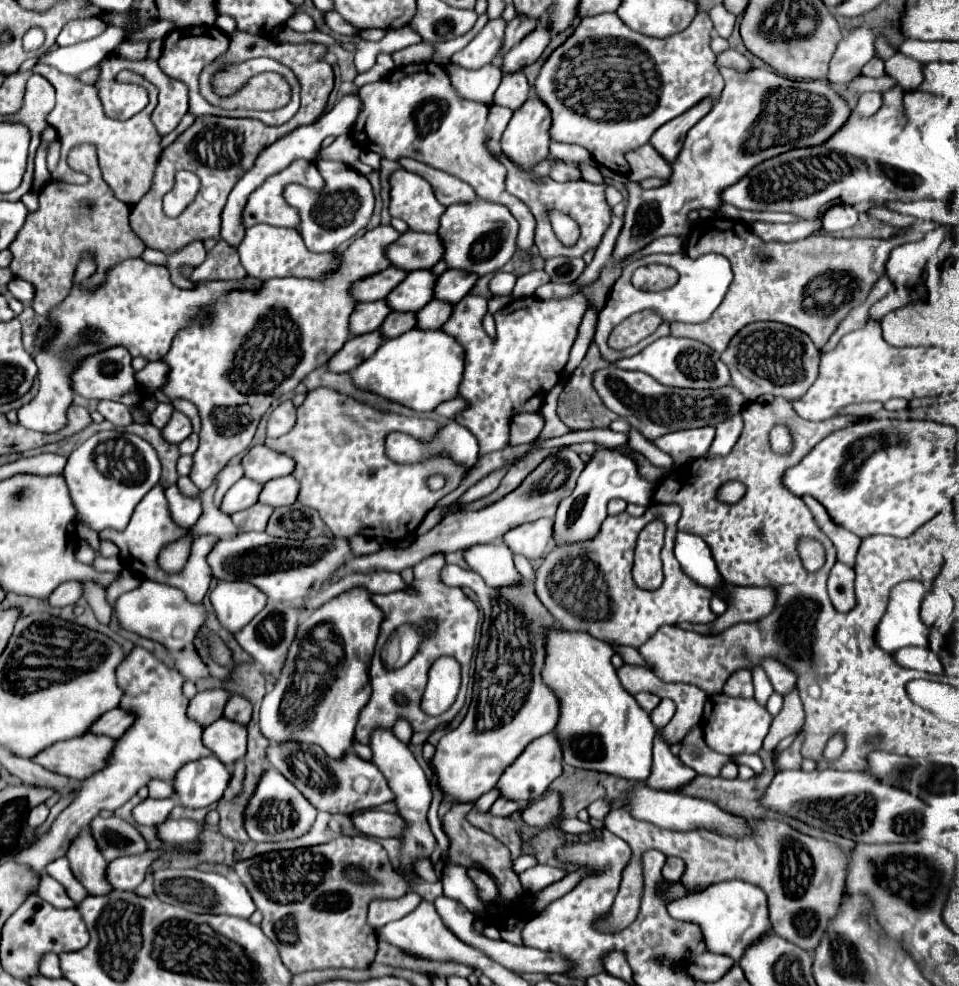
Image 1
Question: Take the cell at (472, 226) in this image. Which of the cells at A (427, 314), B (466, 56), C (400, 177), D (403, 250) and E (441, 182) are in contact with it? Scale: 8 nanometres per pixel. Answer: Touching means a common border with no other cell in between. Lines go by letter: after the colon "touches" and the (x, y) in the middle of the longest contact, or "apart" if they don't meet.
A: apart
B: apart
C: touches (440, 219)
D: touches (441, 244)
E: touches (462, 202)

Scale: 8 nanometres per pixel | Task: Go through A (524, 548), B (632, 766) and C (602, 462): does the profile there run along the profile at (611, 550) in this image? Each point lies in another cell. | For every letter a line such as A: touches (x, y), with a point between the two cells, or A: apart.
A: touches (545, 552)
B: touches (586, 633)
C: touches (579, 542)

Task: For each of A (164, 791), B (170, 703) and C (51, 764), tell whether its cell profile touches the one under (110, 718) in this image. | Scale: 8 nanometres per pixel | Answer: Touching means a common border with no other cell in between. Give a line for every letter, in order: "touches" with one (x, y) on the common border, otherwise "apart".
A: apart
B: touches (130, 725)
C: touches (101, 735)

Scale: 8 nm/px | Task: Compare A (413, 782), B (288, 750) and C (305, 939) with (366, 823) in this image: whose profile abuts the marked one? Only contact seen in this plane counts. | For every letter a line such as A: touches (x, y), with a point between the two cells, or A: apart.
A: touches (404, 824)
B: touches (362, 810)
C: touches (368, 836)

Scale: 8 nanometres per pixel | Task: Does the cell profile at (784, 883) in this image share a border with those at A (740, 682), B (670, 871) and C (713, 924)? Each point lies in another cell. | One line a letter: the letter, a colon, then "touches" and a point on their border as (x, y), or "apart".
A: apart
B: touches (683, 863)
C: touches (753, 885)

